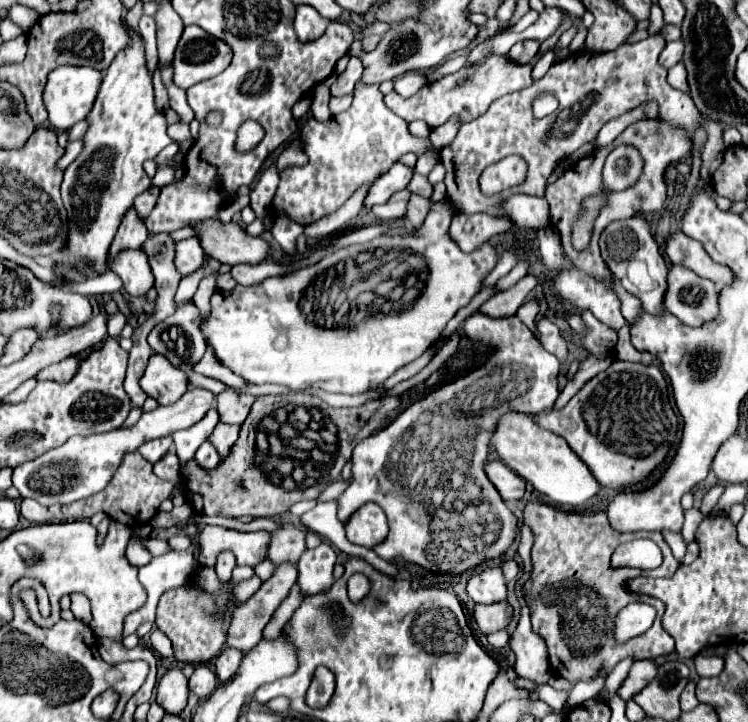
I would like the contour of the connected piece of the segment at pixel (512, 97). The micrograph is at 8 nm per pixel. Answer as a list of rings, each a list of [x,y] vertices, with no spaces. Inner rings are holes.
[[[655,34],[655,36],[649,36],[647,40],[641,40],[641,42],[635,42],[635,44],[625,44],[613,52],[599,52],[599,54],[589,54],[589,52],[579,52],[575,56],[569,56],[565,60],[559,60],[555,62],[547,74],[539,80],[533,80],[533,84],[529,88],[523,88],[519,92],[513,92],[513,94],[507,94],[503,98],[499,98],[497,102],[491,104],[491,108],[471,120],[469,124],[463,124],[459,134],[455,136],[455,140],[447,146],[447,150],[443,148],[441,150],[441,162],[445,164],[445,184],[447,184],[447,196],[449,200],[455,204],[455,208],[461,212],[461,214],[475,214],[475,212],[485,212],[489,216],[495,216],[495,218],[507,218],[513,224],[513,220],[509,218],[509,214],[503,210],[501,202],[505,202],[511,194],[499,194],[499,196],[483,196],[479,186],[477,186],[477,180],[479,180],[479,174],[493,162],[509,156],[509,154],[519,154],[523,156],[527,162],[529,162],[529,178],[525,184],[517,186],[515,188],[515,194],[531,194],[531,196],[545,196],[545,188],[547,188],[547,178],[553,174],[553,170],[557,168],[557,164],[571,156],[579,146],[583,146],[585,142],[593,140],[599,130],[613,118],[629,112],[631,108],[635,108],[637,104],[643,104],[645,100],[657,100],[659,102],[659,118],[663,120],[669,120],[671,124],[677,124],[681,128],[685,128],[689,134],[695,132],[695,128],[699,124],[703,124],[709,132],[709,138],[705,142],[701,151],[701,178],[703,180],[711,180],[713,172],[719,168],[721,164],[721,150],[725,150],[725,144],[723,144],[723,130],[717,122],[711,122],[711,120],[705,120],[699,110],[695,108],[691,96],[687,92],[681,92],[677,88],[673,88],[669,82],[667,82],[667,70],[663,66],[659,66],[659,54],[663,52],[665,48],[665,38],[661,34]],[[543,90],[551,90],[559,96],[559,108],[555,114],[549,114],[541,120],[537,120],[531,112],[531,106],[529,106],[529,94],[539,94]]]

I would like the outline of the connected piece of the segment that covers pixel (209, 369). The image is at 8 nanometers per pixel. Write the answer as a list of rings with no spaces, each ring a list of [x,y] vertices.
[[[206,348],[205,356],[199,360],[199,364],[195,364],[195,370],[193,370],[193,372],[205,374],[205,376],[211,376],[211,378],[217,378],[217,380],[229,384],[231,388],[245,388],[245,386],[249,386],[243,378],[235,376],[229,368],[225,368],[225,366],[215,358],[215,354],[213,354],[211,348]]]

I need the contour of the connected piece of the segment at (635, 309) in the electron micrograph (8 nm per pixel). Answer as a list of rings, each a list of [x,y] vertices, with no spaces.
[[[617,282],[613,284],[613,290],[617,292],[617,296],[619,296],[619,300],[621,300],[621,304],[623,304],[623,318],[627,320],[627,324],[631,326],[637,318],[639,318],[639,314],[641,314],[641,300],[637,300],[637,298],[633,298],[633,296],[629,296]]]

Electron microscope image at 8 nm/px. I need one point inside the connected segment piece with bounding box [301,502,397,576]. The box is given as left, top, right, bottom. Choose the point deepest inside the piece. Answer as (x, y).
(322, 519)

